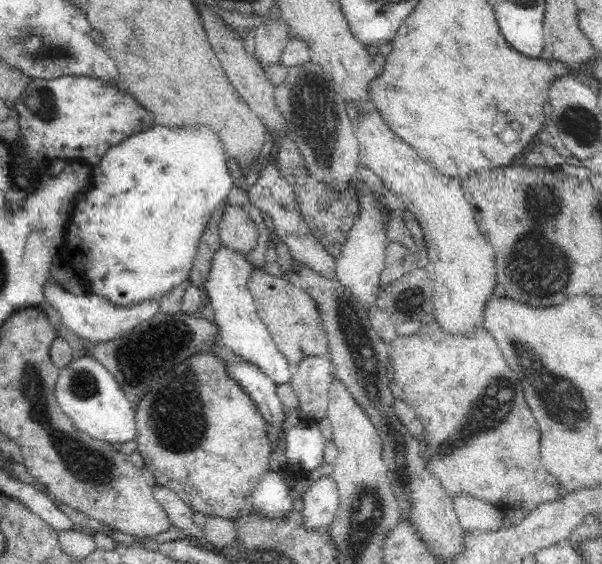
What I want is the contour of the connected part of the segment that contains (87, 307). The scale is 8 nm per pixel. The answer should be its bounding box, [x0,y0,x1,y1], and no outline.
[44,281,160,345]

